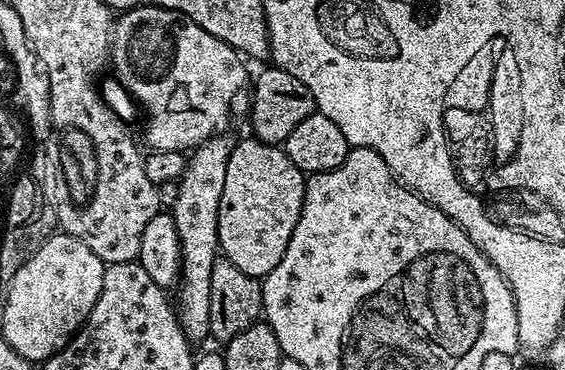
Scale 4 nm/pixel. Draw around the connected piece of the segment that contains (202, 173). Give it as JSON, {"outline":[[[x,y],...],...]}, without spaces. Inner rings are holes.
{"outline":[[[217,133],[212,138],[201,143],[199,147],[195,148],[187,156],[188,164],[184,170],[184,175],[178,181],[178,197],[174,201],[174,205],[170,208],[170,214],[174,217],[174,225],[178,231],[178,241],[180,242],[180,282],[178,284],[178,292],[180,291],[180,307],[178,303],[178,320],[180,323],[181,330],[188,337],[189,340],[197,341],[196,339],[205,338],[208,335],[208,326],[210,325],[210,273],[214,269],[218,258],[218,248],[220,242],[218,241],[218,205],[222,201],[222,189],[226,186],[226,169],[230,165],[230,153],[234,146],[233,140],[228,140],[229,136],[224,133]]]}

